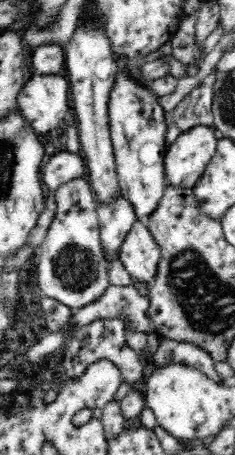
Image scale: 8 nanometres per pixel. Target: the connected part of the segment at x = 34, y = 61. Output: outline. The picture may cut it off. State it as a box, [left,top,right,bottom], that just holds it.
[28,42,65,74]

